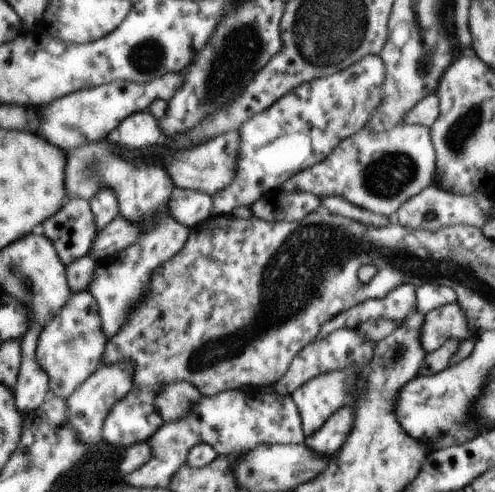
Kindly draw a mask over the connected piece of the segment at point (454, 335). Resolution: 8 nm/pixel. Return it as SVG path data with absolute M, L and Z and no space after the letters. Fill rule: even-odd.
M457 302L425 314L421 331L420 342L427 353L440 348L447 340L460 342L475 337L473 332L470 332L466 316Z

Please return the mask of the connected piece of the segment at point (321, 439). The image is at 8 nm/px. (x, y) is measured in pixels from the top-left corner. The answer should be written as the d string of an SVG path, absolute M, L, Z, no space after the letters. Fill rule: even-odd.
M346 403L326 420L322 428L305 437L304 446L318 456L332 456L346 442L354 424L353 404Z

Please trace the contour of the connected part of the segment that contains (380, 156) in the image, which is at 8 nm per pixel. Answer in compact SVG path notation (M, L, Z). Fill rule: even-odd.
M402 124L392 130L372 132L367 127L342 140L326 160L288 178L278 190L310 192L320 198L344 198L358 208L390 216L406 200L433 184L437 171L434 145L429 127Z

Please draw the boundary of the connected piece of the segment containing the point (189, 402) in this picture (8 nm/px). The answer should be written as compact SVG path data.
M188 382L168 384L162 392L156 394L154 406L164 421L176 422L176 420L182 420L186 416L184 412L188 412L188 408L196 404L194 400L198 396L202 398L203 395Z

